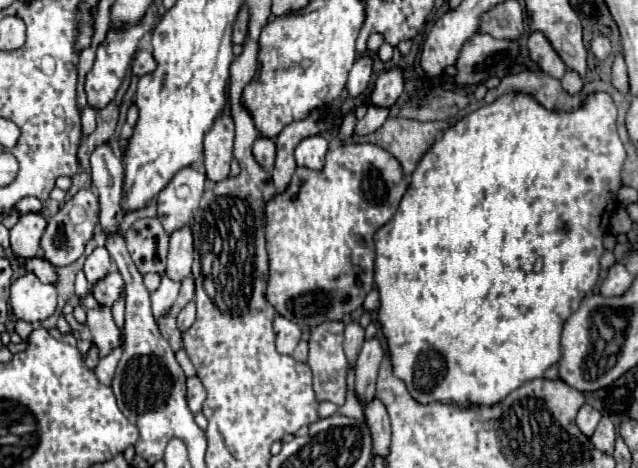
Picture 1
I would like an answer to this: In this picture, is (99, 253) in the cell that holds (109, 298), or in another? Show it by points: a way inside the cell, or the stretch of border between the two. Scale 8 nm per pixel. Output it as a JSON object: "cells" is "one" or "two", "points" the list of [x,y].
{"cells":"two","points":[[91,287],[94,284],[97,284],[97,281],[100,281],[102,280],[102,278],[105,278],[112,271],[113,268]]}

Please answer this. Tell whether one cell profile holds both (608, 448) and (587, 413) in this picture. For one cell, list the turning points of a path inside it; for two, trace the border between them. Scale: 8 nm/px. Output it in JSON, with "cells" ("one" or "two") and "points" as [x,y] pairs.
{"cells":"two","points":[[589,437],[592,437],[594,435],[597,425],[600,423],[600,420],[603,417]]}

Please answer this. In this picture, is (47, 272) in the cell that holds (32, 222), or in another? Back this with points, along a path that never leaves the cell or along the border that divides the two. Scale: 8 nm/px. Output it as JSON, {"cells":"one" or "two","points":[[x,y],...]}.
{"cells":"two","points":[[22,260],[37,256]]}

